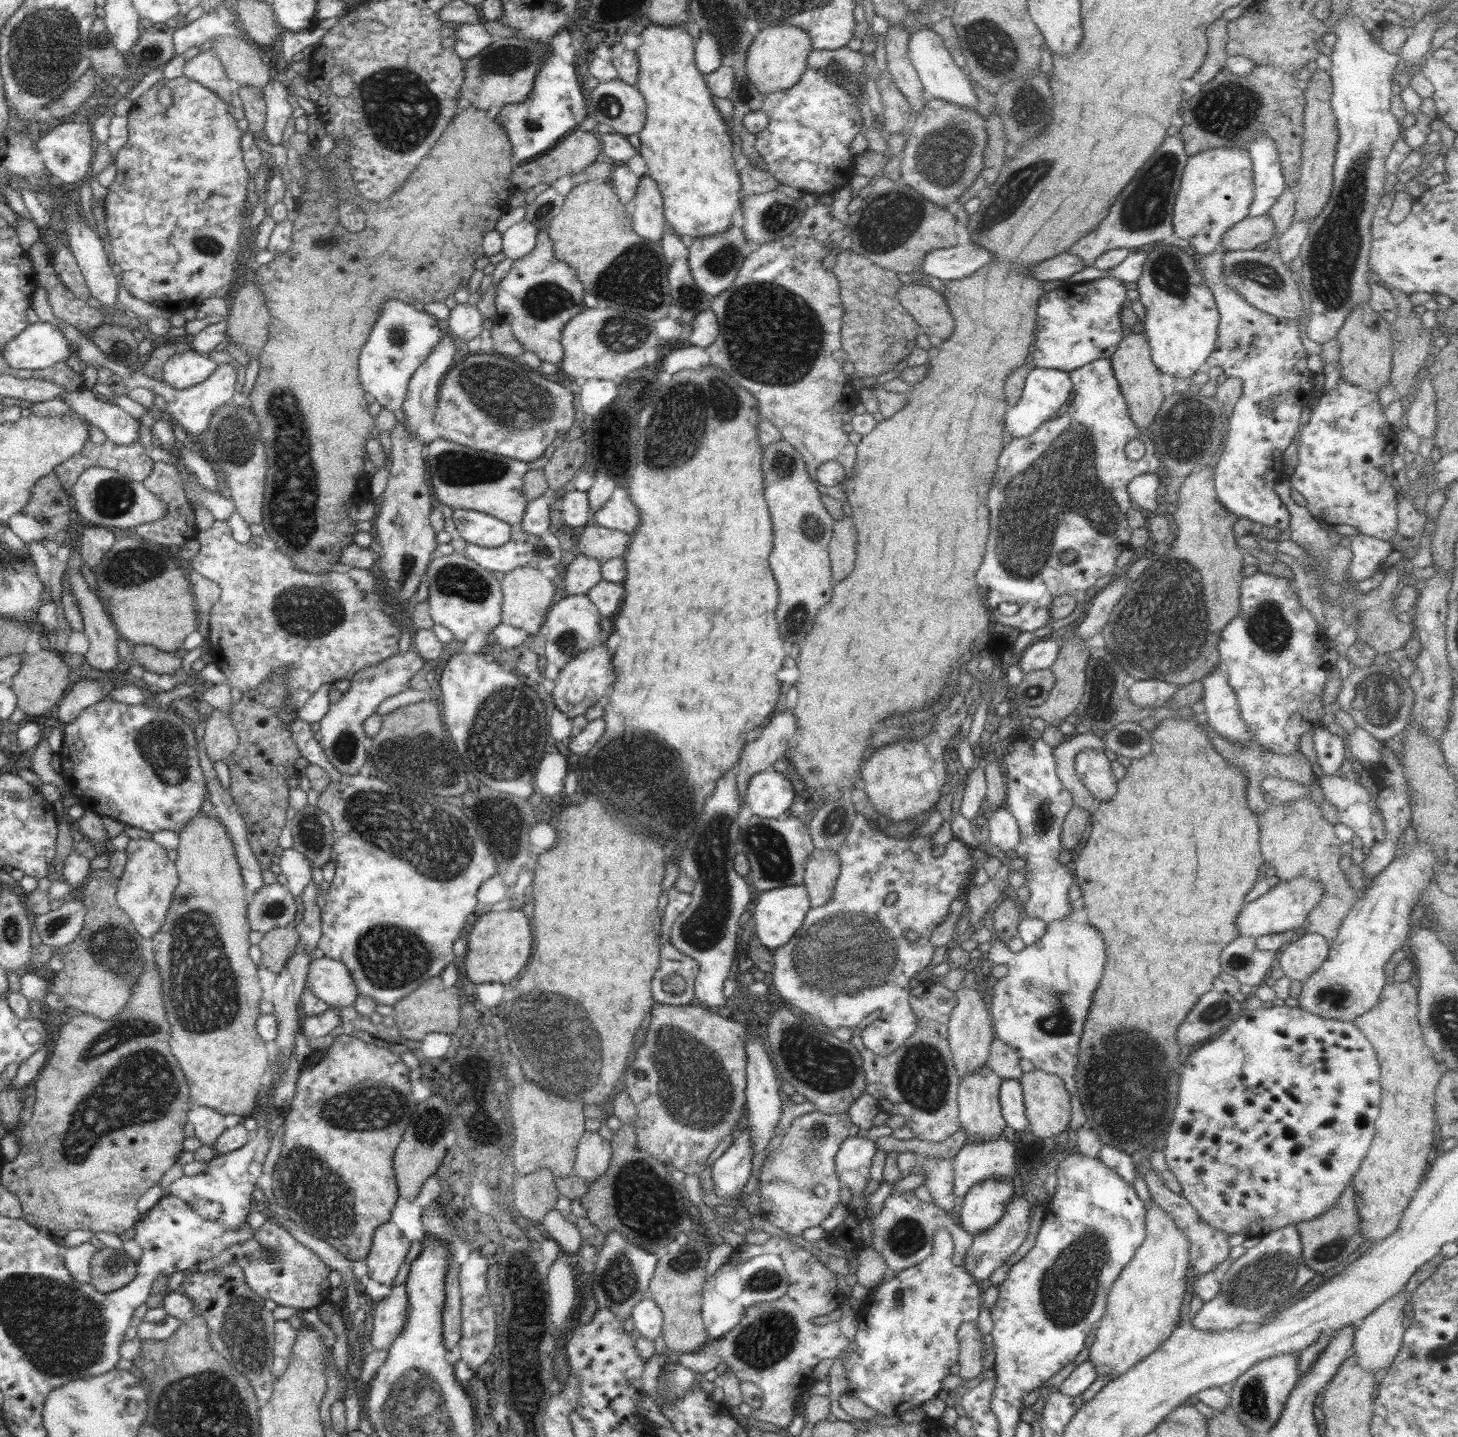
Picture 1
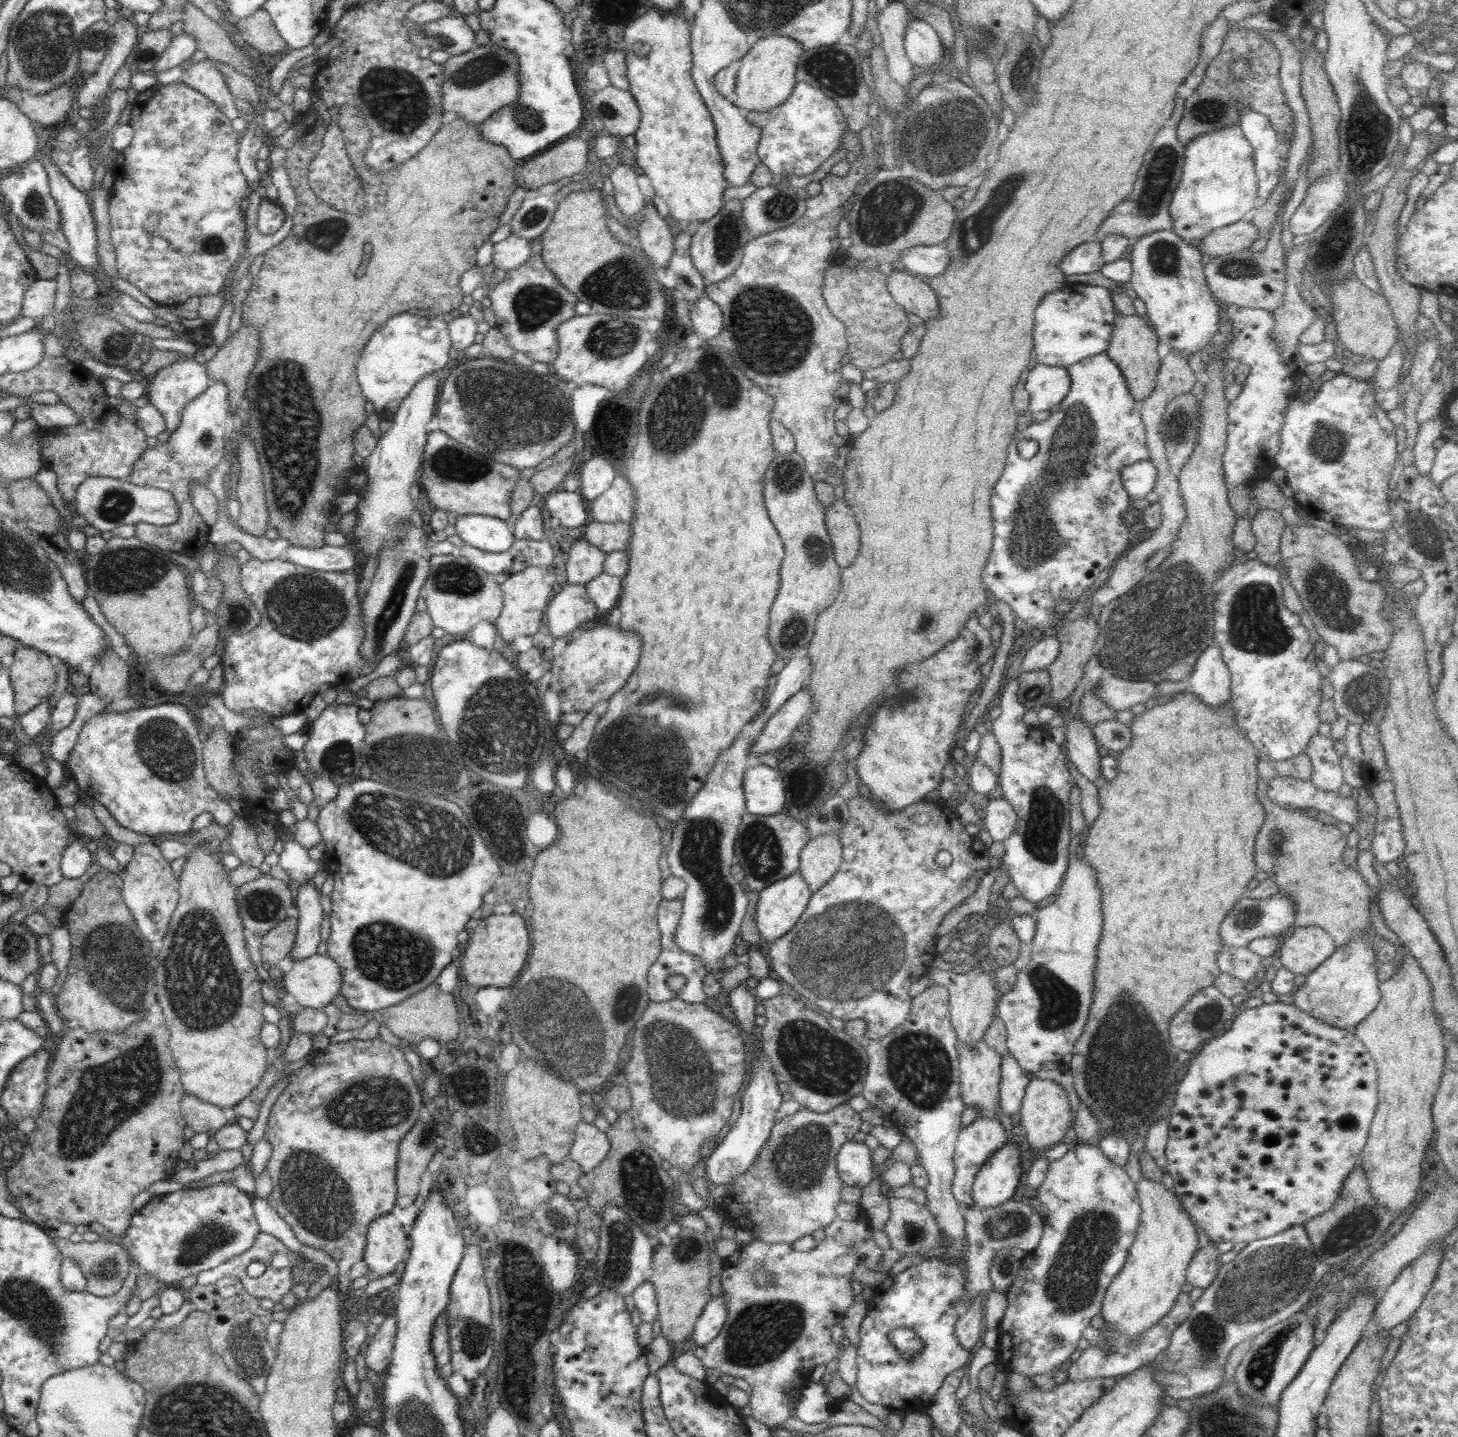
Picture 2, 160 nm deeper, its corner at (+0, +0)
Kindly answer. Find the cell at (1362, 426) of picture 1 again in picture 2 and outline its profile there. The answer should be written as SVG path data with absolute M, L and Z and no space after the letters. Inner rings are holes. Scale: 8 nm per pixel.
M1340 374L1331 380L1324 380L1324 383L1320 384L1320 390L1314 400L1302 402L1301 399L1296 398L1296 400L1290 402L1290 406L1287 407L1284 415L1282 430L1280 430L1280 446L1275 456L1275 463L1276 467L1282 468L1287 472L1285 484L1294 491L1294 500L1299 504L1299 508L1308 512L1311 516L1346 527L1382 531L1384 534L1393 521L1393 516L1390 512L1391 489L1388 486L1390 486L1390 478L1392 478L1392 469L1400 454L1396 451L1396 441L1395 425L1389 420L1387 412L1376 403L1372 384L1366 380L1357 381L1352 376Z

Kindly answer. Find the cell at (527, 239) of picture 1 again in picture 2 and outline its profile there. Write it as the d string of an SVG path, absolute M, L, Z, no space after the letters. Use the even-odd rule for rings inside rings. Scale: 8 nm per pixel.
M515 234L493 244L492 264L495 268L508 271L522 266L532 254L531 241Z

